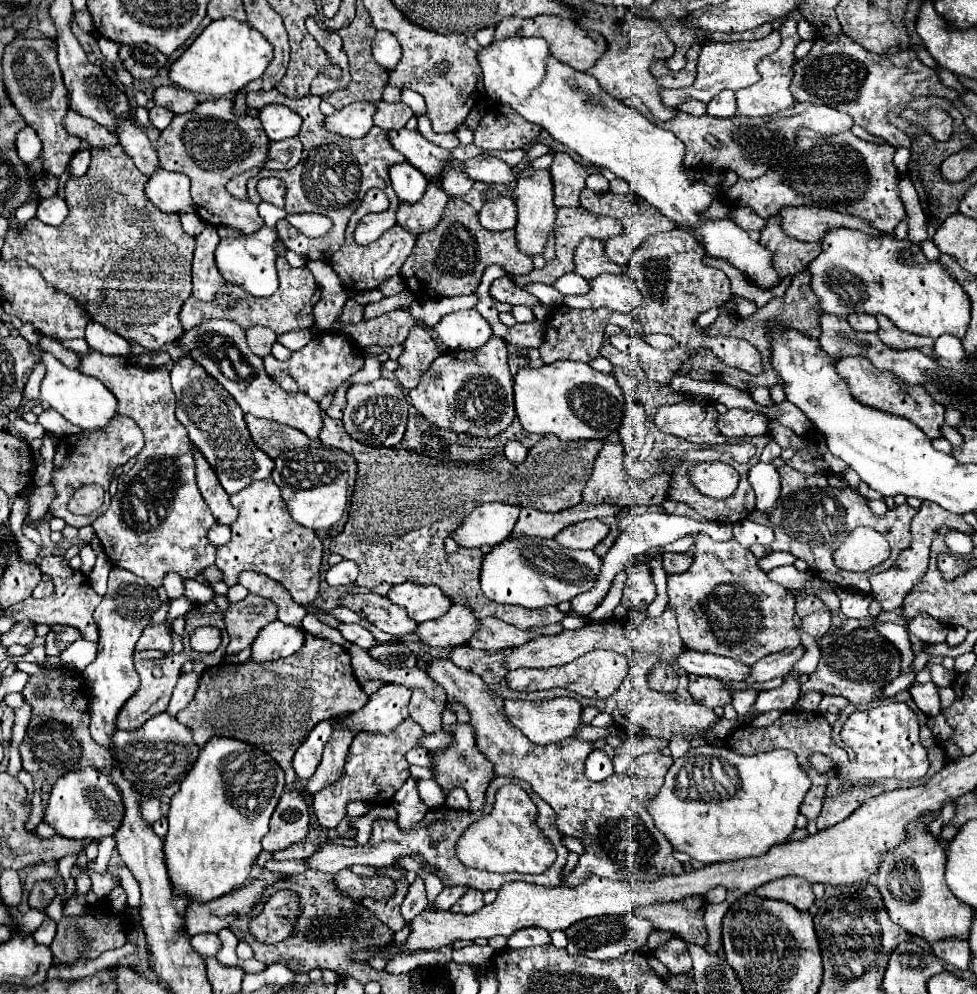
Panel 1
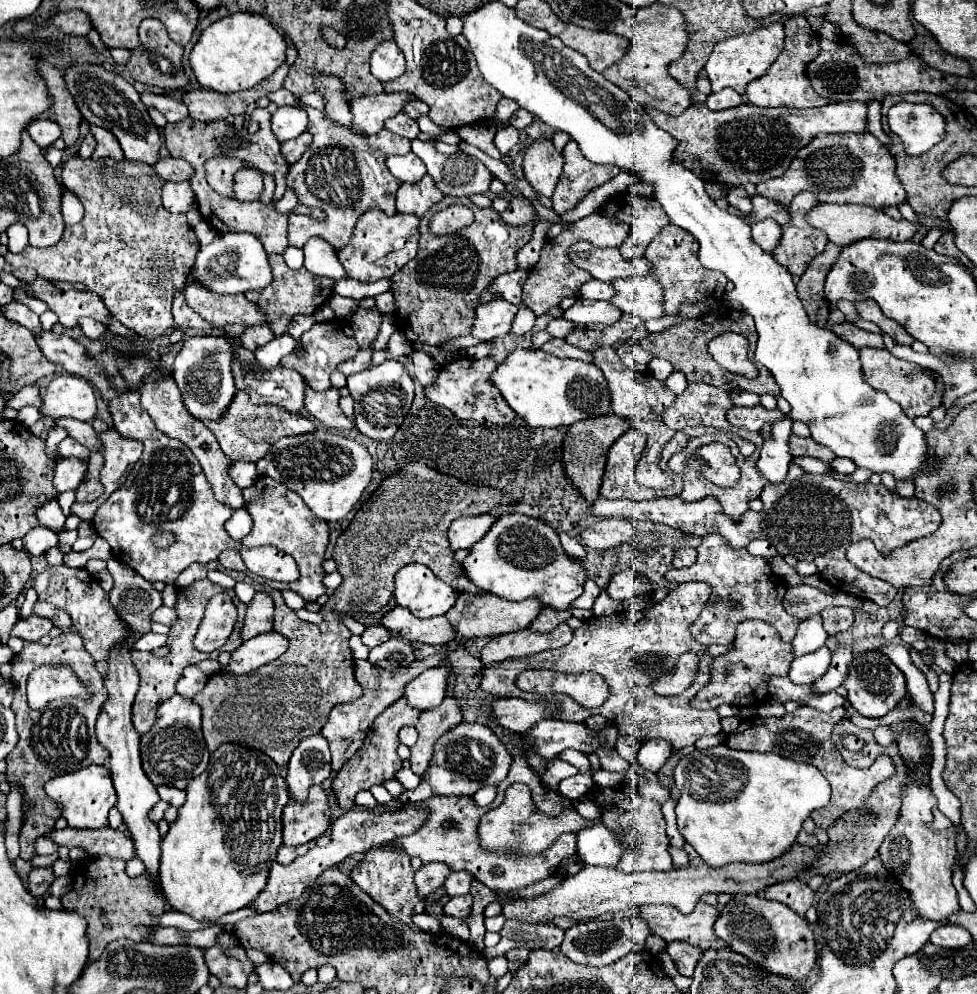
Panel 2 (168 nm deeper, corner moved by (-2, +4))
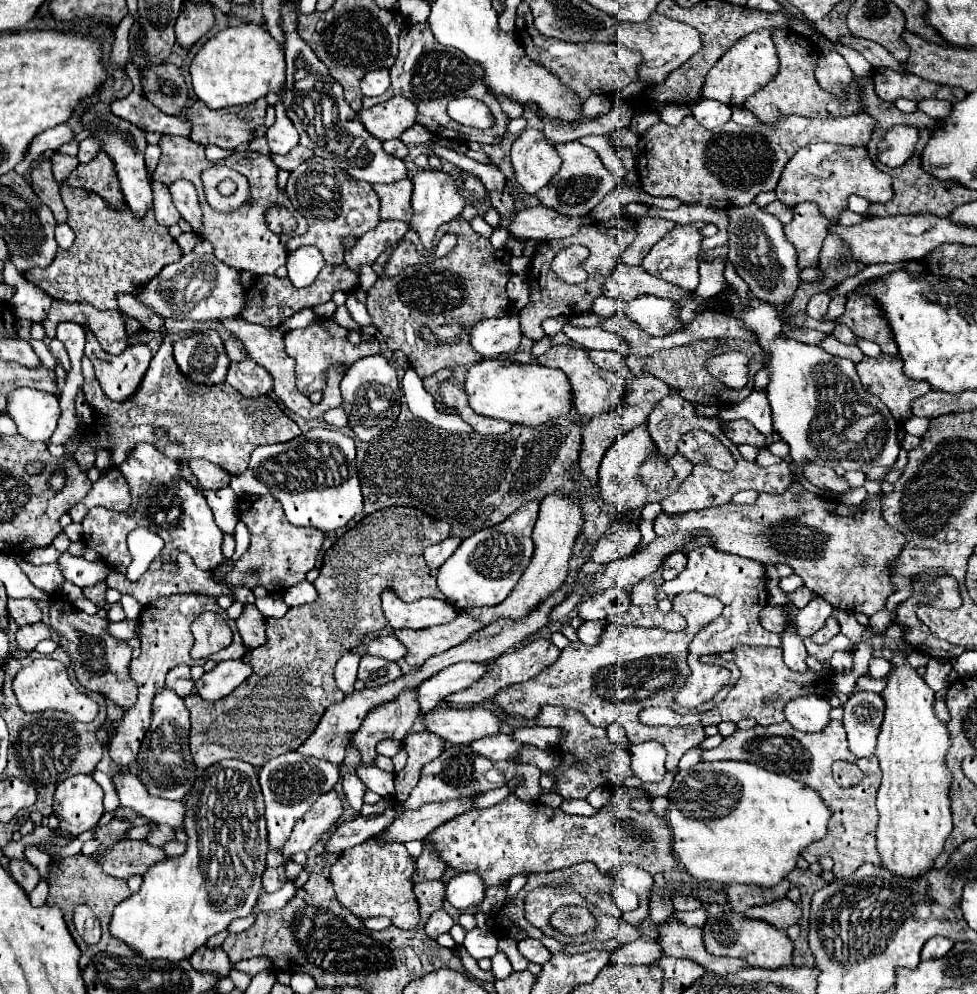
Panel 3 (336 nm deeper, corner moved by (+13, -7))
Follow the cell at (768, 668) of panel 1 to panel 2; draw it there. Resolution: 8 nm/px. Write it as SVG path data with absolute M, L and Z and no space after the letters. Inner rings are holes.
M812 615L798 625L798 633L792 641L794 655L798 657L798 655L804 655L804 653L816 651L826 643L826 639L828 639L828 633L822 627L822 617Z

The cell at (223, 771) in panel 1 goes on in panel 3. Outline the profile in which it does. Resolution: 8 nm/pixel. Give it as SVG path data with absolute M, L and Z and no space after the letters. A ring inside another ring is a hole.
M221 760L201 772L185 802L185 854L167 856L143 876L139 892L115 906L111 934L139 950L145 960L189 958L213 934L253 910L269 850L265 802L257 772L241 760Z

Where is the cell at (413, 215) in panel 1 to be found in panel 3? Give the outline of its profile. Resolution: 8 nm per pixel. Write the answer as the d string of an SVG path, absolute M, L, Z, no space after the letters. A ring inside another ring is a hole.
M409 178L395 184L377 184L373 188L381 200L381 220L403 220L407 224L411 222L413 182Z

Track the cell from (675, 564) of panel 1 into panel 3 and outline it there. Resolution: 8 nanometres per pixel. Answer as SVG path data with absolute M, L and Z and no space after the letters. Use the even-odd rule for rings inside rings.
M673 552L673 554L669 554L665 560L663 560L663 578L665 580L673 580L679 572L683 572L683 568L685 568L685 564L687 564L687 556L683 554L683 552Z

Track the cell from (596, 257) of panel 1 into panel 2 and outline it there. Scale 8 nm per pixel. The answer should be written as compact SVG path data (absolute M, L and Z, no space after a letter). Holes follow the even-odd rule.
M588 241L574 243L568 249L568 257L572 263L584 271L588 271L598 281L614 281L614 279L628 279L628 277L646 277L652 275L652 265L644 257L624 259L620 249L596 249ZM578 251L590 251L588 259L578 259Z

